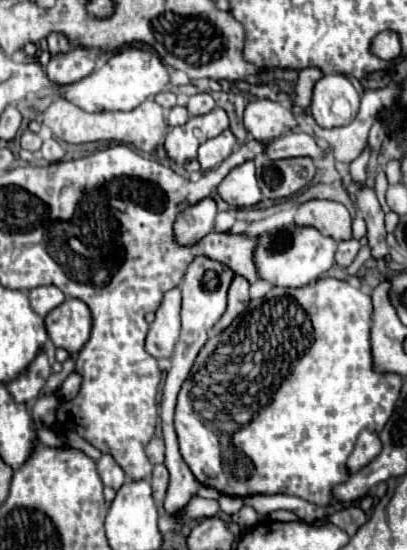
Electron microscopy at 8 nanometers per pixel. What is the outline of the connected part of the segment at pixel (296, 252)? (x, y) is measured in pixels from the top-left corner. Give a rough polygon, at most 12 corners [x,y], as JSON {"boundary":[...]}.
{"boundary":[[293,223],[259,237],[261,279],[305,287],[335,265],[337,241]]}

